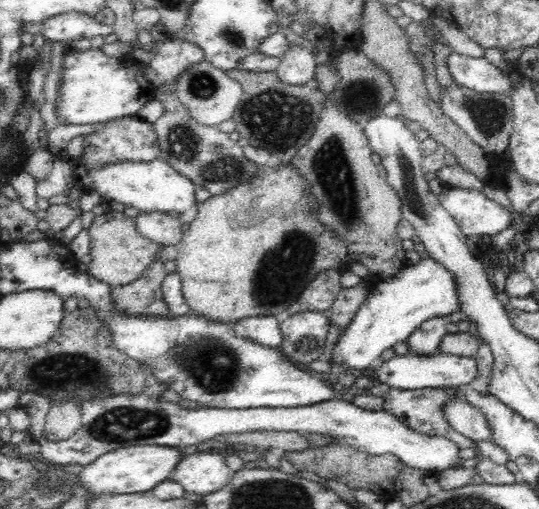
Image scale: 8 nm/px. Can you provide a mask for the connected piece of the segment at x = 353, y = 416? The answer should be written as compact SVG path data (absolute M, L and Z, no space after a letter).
M23 392L18 407L30 416L29 435L41 445L42 458L62 464L62 467L78 469L93 464L100 456L123 447L142 446L194 446L206 440L228 434L246 432L296 432L322 434L338 440L344 445L370 455L392 454L407 468L423 470L425 473L439 473L458 467L462 461L456 443L440 435L420 435L406 427L404 419L396 418L384 410L374 412L356 406L350 399L330 399L312 406L294 408L183 408L178 403L146 394L121 394L114 398L91 398L79 402L74 398L75 407L81 403L82 427L64 441L52 442L42 435L52 399L36 392Z

